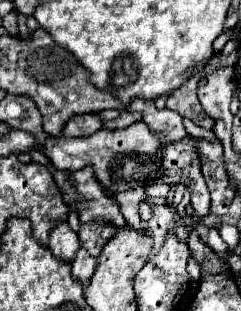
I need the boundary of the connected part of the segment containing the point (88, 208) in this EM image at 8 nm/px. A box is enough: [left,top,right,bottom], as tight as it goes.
[51,167,127,227]

